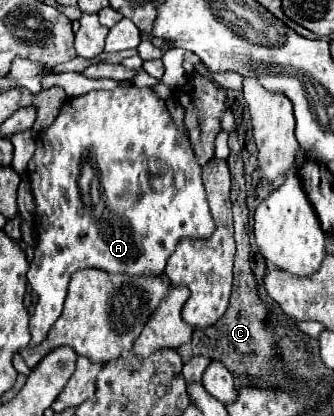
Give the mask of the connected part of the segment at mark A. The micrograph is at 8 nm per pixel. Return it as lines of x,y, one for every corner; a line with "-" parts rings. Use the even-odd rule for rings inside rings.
117,87
113,91
89,91
81,97
71,97
65,101
65,105
59,109
57,119
49,129
45,129
39,137
39,145
35,149
35,155
29,161
29,181
31,181
31,193
35,199
35,219
37,219
37,253
31,261
31,267
27,271
27,281
33,287
33,291
39,295
39,301
35,305
35,313
29,321
31,329
31,341
29,345
39,345
45,337
51,325
59,319
63,311
63,303
67,297
67,285
69,277
79,269
101,269
107,273
125,273
125,275
161,275
165,269
165,263
169,255
175,251
175,245
181,239
209,239
215,229
215,221
211,217
205,189
201,183
201,167
193,155
193,149
187,141
187,135
175,125
171,119
165,103
157,99
157,95
149,87
-
147,153
155,153
155,171
151,171
151,159

